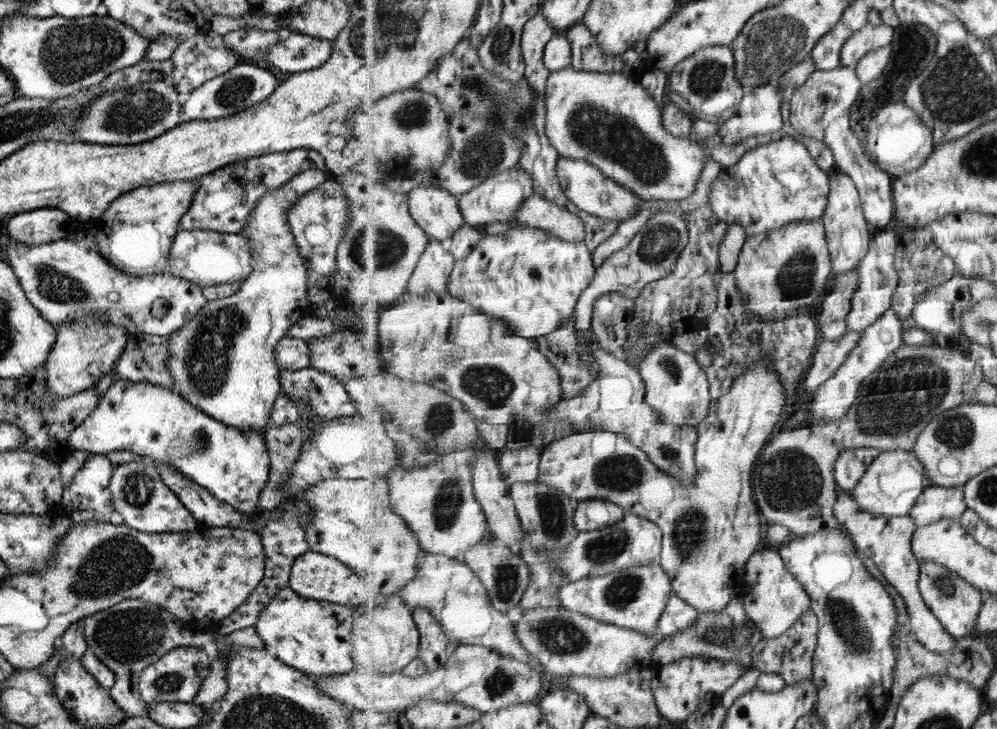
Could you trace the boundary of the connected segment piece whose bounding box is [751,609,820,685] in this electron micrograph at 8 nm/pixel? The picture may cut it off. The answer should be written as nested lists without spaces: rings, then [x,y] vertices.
[[[809,609],[783,635],[763,641],[763,645],[751,654],[753,666],[761,673],[775,673],[783,676],[786,684],[799,684],[802,680],[814,676],[814,664],[819,636],[820,623],[818,616],[813,609]]]

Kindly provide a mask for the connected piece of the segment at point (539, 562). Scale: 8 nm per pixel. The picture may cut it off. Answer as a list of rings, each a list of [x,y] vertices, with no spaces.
[[[539,480],[513,483],[509,485],[509,491],[516,504],[521,526],[528,532],[519,550],[532,570],[532,579],[520,602],[520,608],[561,607],[560,588],[567,584],[568,575],[558,564],[554,564],[554,560],[563,551],[568,551],[571,543],[579,536],[575,522],[577,503],[558,488]]]

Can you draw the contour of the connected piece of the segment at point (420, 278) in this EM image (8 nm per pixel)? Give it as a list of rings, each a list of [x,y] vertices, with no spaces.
[[[431,239],[408,284],[411,293],[445,291],[449,277],[456,265],[456,258],[447,243]]]

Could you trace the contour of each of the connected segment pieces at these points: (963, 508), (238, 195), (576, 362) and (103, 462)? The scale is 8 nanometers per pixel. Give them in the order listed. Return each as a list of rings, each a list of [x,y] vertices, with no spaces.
[[[931,485],[919,496],[909,516],[916,522],[917,527],[923,527],[939,520],[959,521],[967,511],[968,503],[964,499],[963,486],[945,488]]]
[[[296,148],[285,152],[270,152],[258,157],[227,163],[195,180],[189,208],[181,215],[179,226],[186,231],[200,230],[237,234],[252,214],[256,200],[267,191],[285,186],[298,172],[315,169],[325,171],[324,158],[311,149]]]
[[[573,321],[565,322],[563,328],[557,329],[555,332],[545,336],[540,336],[538,340],[538,348],[549,360],[556,365],[556,369],[561,374],[561,389],[564,390],[565,399],[573,399],[585,394],[587,389],[598,380],[598,376],[592,372],[592,366],[584,360],[580,360],[580,355],[577,354],[577,336],[573,329]]]
[[[89,453],[79,469],[73,474],[72,480],[62,488],[60,504],[65,506],[67,517],[72,523],[109,523],[114,511],[108,482],[114,466],[105,455]]]

